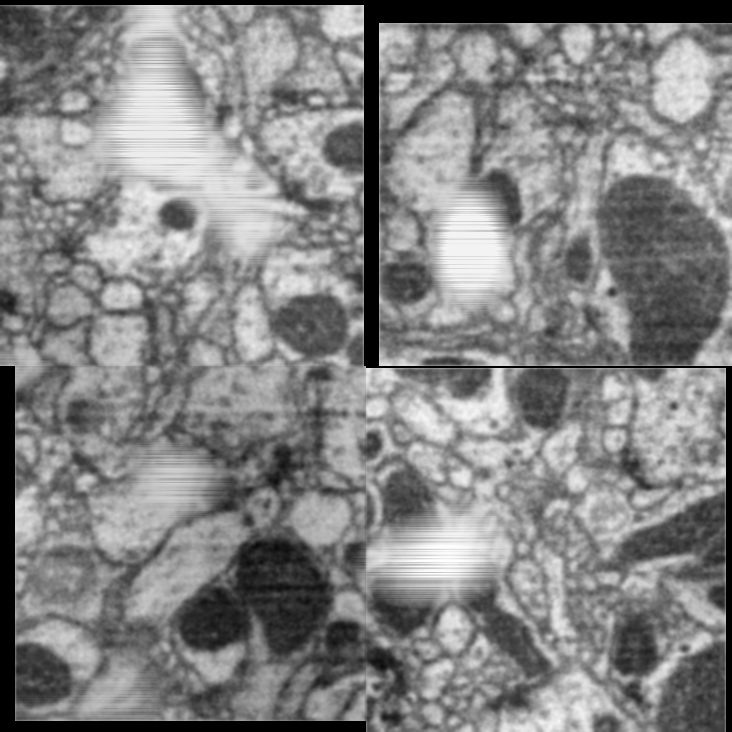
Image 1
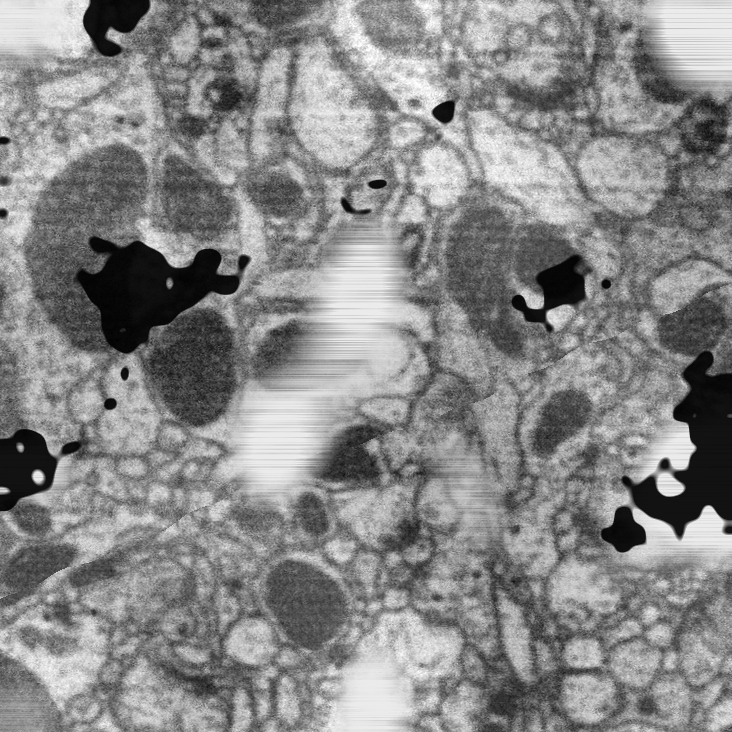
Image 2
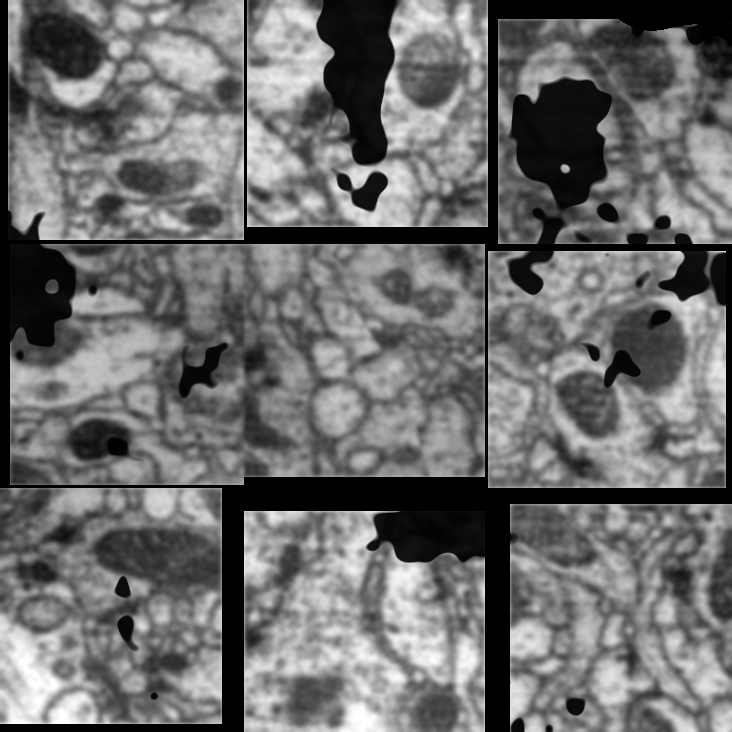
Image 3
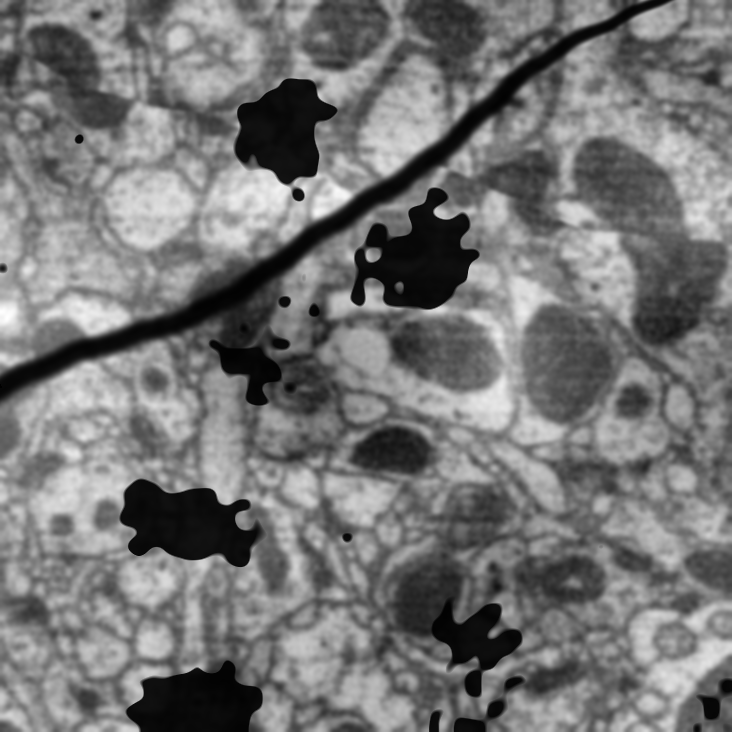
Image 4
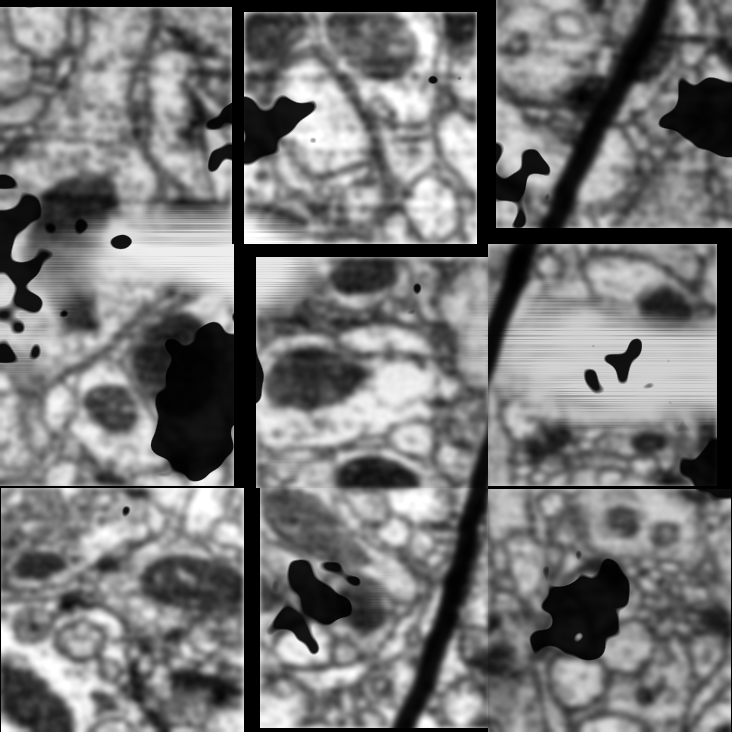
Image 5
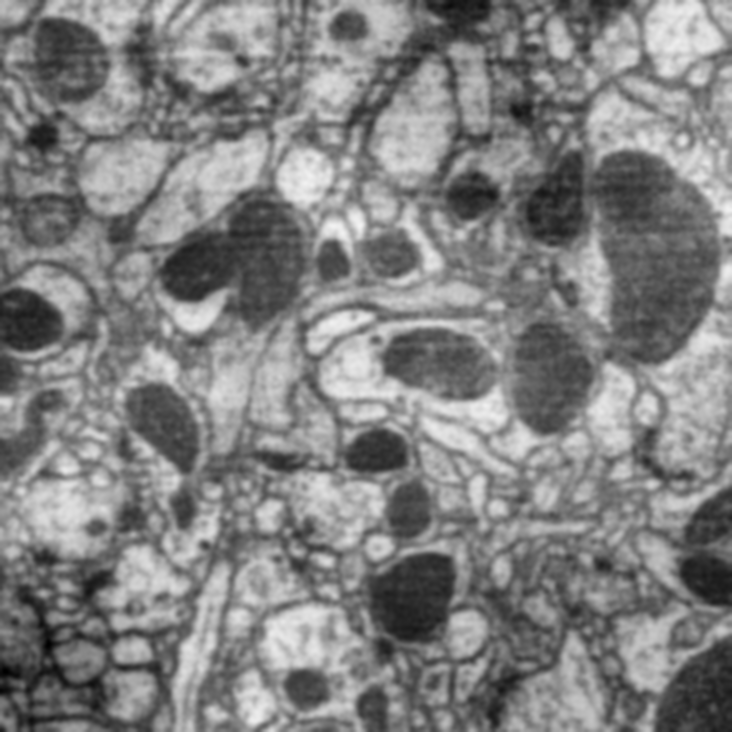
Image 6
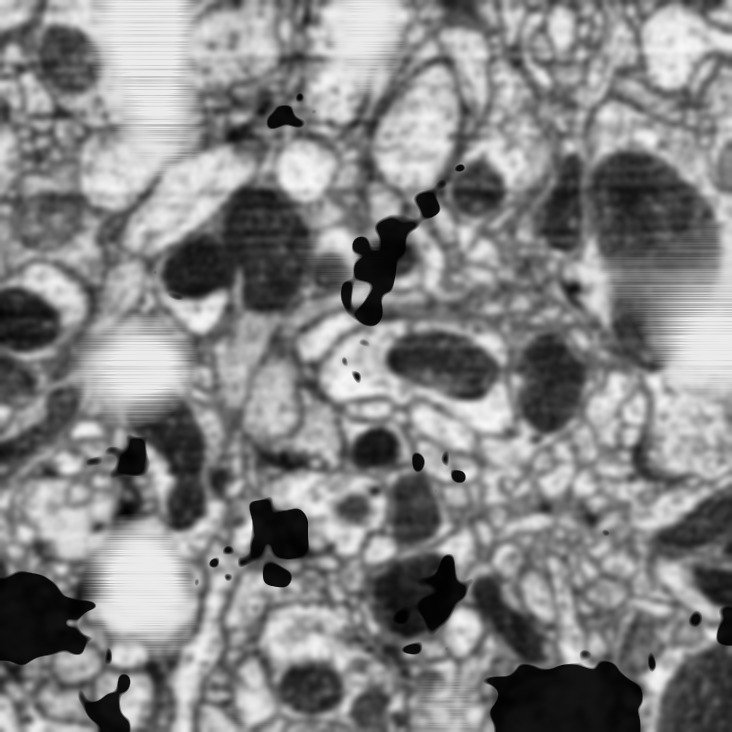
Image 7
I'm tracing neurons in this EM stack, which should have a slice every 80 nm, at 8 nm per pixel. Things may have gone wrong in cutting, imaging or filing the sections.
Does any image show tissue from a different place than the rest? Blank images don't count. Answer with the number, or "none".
none

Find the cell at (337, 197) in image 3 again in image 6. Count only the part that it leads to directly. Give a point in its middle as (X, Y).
(115, 177)

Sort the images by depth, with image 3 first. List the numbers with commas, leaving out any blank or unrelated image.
3, 5, 4, 2, 6, 7, 1

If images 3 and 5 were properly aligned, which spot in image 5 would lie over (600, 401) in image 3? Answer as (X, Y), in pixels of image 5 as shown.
(125, 413)

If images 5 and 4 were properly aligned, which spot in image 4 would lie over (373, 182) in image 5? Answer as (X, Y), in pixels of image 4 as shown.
(353, 183)

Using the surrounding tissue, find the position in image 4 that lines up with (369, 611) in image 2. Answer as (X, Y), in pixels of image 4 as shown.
(364, 603)

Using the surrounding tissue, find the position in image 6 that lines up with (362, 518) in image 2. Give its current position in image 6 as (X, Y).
(356, 512)

